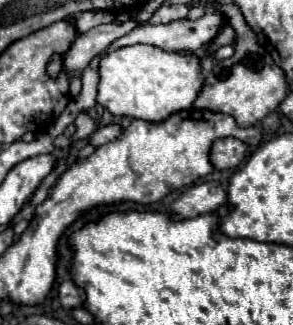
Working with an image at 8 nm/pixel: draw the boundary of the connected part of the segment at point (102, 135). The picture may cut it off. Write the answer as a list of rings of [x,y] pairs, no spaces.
[[[107,124],[107,126],[103,126],[103,128],[99,128],[93,136],[91,136],[91,144],[95,144],[95,146],[103,146],[105,142],[111,142],[111,140],[115,140],[115,138],[119,138],[121,136],[121,126],[119,124]]]

